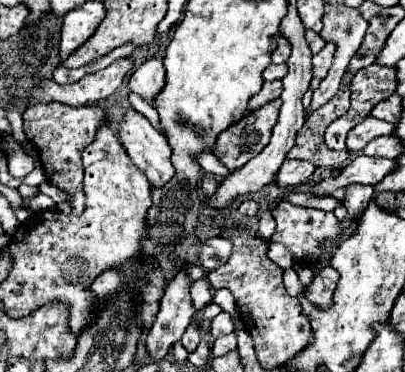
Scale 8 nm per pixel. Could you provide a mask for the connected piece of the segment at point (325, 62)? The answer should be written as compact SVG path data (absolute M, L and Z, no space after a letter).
M327 42L321 52L313 54L313 78L319 78L319 80L325 78L329 66L331 66L333 52L335 52L335 46L331 42Z

